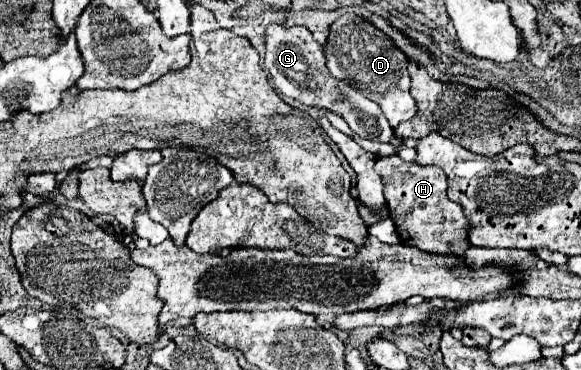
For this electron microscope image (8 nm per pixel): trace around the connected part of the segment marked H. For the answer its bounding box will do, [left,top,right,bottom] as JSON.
[375,155,471,255]

